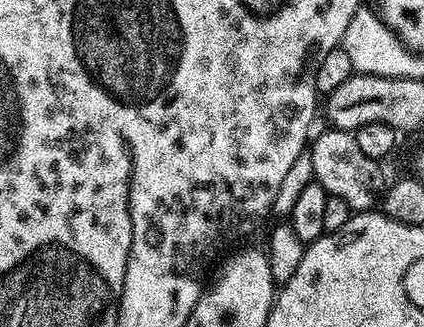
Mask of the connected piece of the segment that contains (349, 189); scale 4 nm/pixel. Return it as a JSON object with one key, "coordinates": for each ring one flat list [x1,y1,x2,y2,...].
{"coordinates":[[325,129,314,137,309,148,312,156,312,170,316,183,324,187,328,195,339,196,356,213,374,209,385,188,383,184,382,165,371,157,364,155,359,147,356,135,352,131]]}

